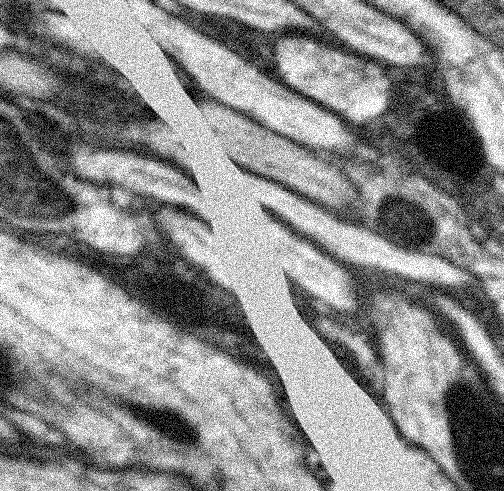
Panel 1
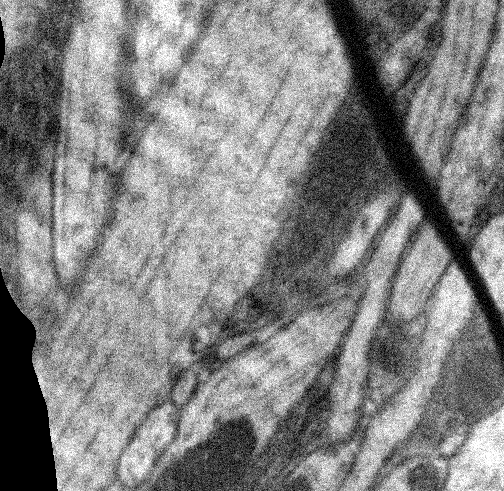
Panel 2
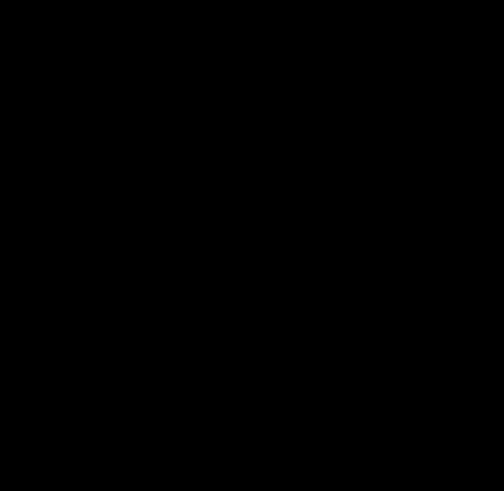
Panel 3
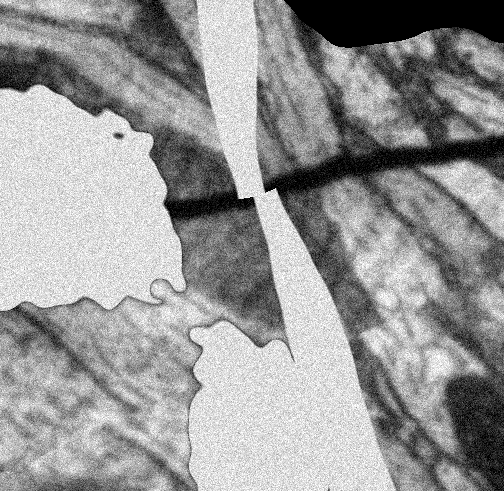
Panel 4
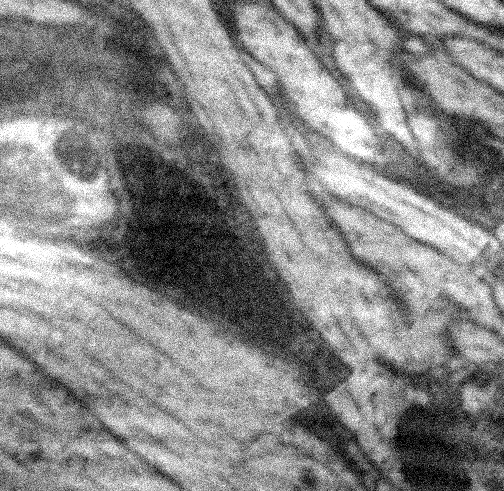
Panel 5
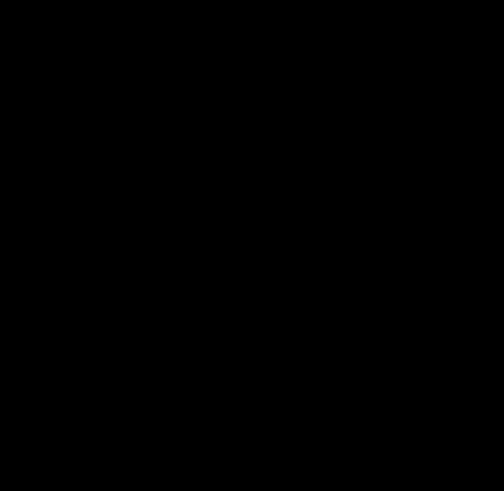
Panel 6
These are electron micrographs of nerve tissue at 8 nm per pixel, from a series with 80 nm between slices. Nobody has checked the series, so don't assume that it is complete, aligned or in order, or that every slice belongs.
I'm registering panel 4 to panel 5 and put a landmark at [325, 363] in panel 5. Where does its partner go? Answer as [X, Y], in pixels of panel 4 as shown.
[366, 314]

